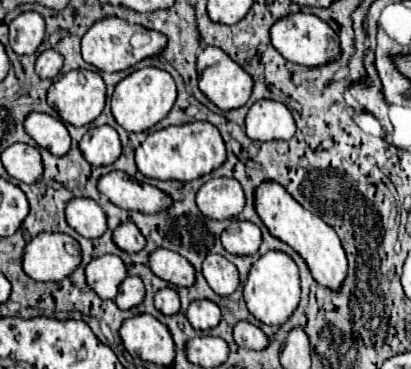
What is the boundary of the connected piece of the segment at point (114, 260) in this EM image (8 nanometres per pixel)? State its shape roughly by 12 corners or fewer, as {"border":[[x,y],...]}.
{"border":[[116,255],[92,259],[84,273],[90,289],[114,299],[128,275]]}

